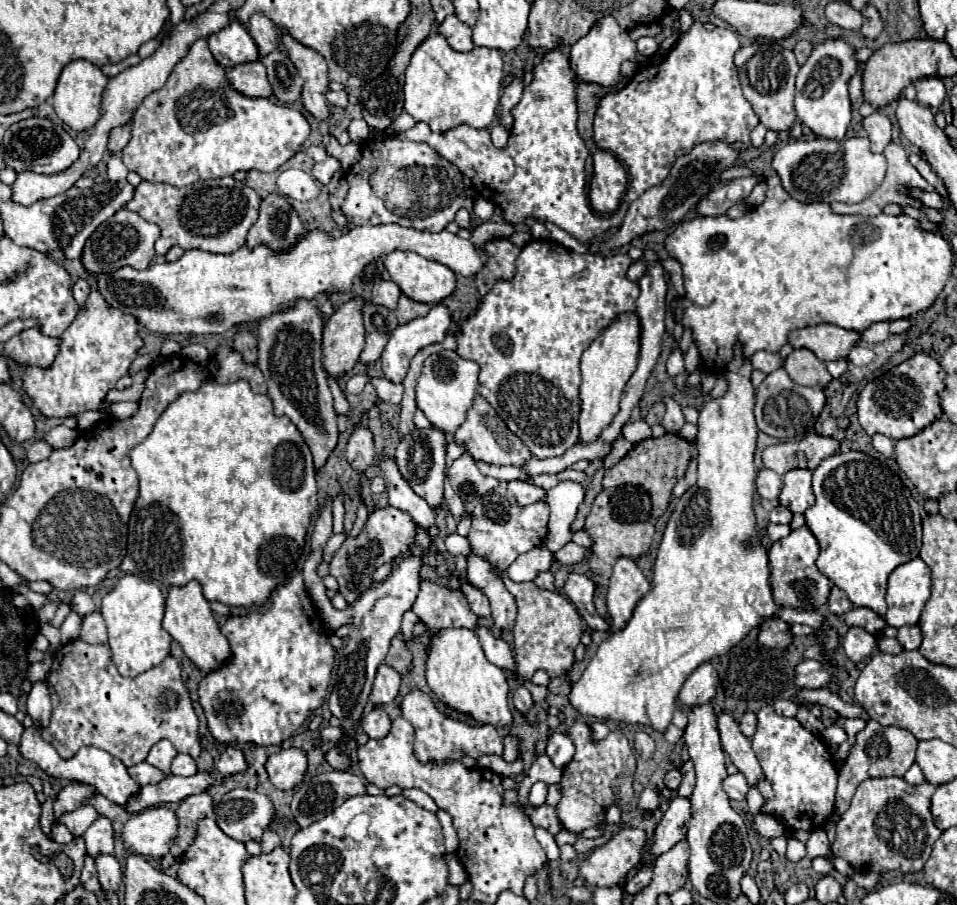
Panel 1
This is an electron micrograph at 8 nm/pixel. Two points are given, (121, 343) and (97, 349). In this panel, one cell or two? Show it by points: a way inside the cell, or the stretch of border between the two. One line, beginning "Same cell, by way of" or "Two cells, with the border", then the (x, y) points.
Same cell, by way of (111, 352)

